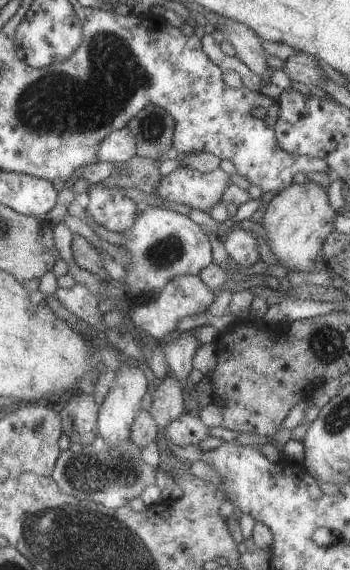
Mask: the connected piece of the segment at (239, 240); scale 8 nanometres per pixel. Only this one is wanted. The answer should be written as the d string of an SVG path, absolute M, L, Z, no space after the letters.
M234 230L224 239L224 250L233 263L248 268L259 258L256 235L250 231Z

